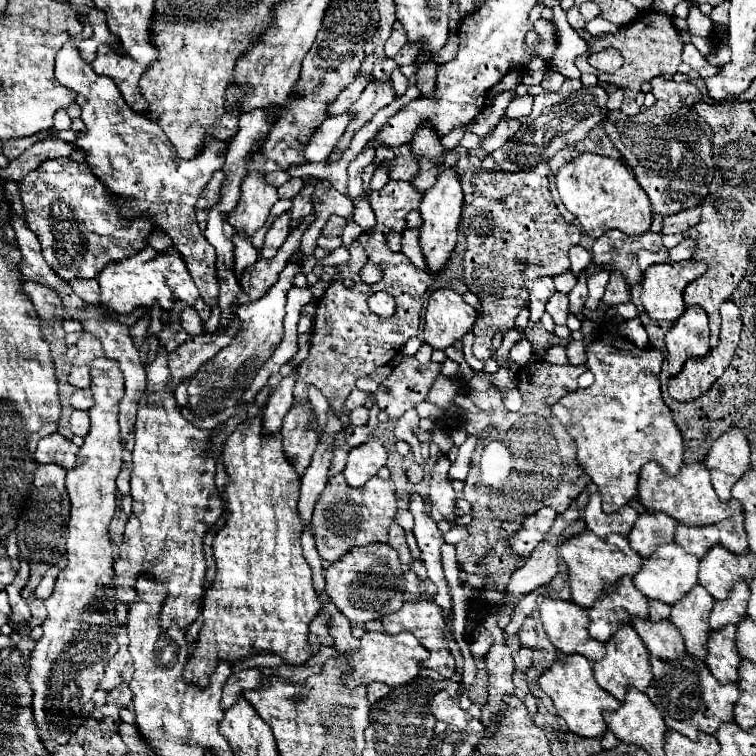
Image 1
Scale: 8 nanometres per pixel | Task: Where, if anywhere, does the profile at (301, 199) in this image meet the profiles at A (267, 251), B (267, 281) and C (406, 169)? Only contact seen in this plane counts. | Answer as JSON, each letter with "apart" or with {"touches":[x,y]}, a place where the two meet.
{"A":{"touches":[290,220]},"B":{"touches":[301,222]},"C":"apart"}

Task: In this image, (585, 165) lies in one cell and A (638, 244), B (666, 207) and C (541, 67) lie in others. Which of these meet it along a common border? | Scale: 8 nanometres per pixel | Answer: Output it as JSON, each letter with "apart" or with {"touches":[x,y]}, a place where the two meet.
{"A":{"touches":[622,233]},"B":{"touches":[639,184]},"C":"apart"}

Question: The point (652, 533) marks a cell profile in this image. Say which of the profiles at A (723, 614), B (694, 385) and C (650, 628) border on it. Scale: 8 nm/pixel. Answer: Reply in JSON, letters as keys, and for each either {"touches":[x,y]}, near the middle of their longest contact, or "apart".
{"A":"apart","B":"apart","C":"apart"}

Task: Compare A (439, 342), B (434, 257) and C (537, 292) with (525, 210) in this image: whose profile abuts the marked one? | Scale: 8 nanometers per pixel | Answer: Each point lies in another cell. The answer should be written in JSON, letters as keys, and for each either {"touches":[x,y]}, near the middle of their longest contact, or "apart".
{"A":{"touches":[474,323]},"B":{"touches":[462,202]},"C":{"touches":[533,280]}}

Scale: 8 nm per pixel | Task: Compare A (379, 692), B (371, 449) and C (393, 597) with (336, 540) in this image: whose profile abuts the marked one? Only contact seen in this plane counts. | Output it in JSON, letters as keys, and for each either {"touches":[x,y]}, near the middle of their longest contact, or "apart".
{"A":"apart","B":{"touches":[355,487]},"C":{"touches":[349,552]}}

